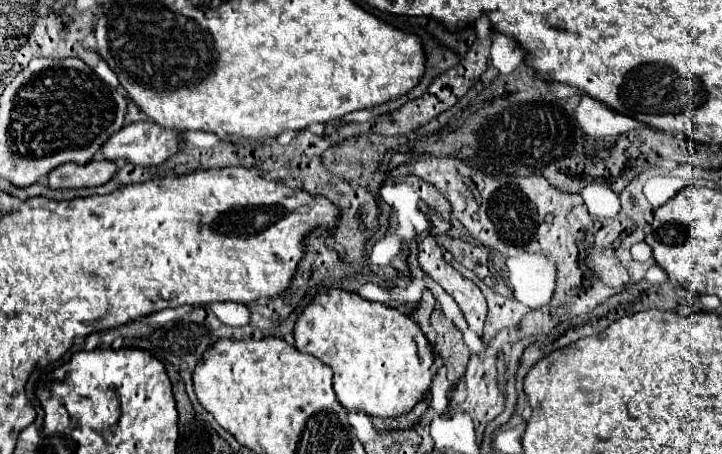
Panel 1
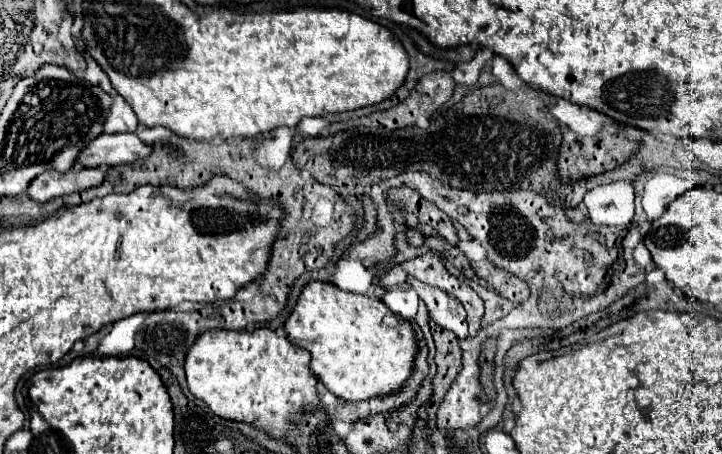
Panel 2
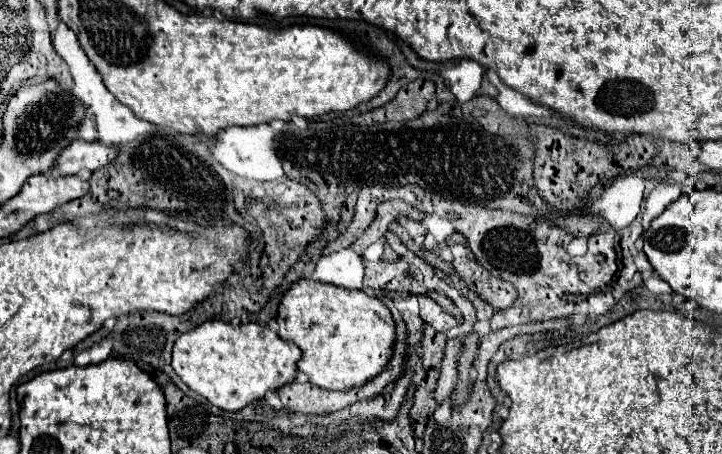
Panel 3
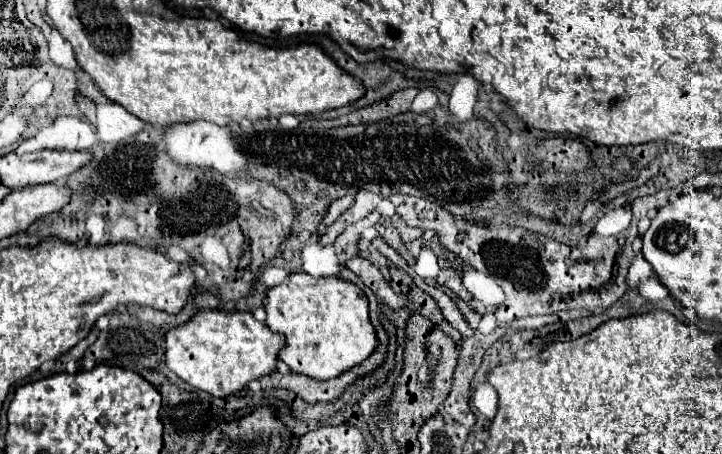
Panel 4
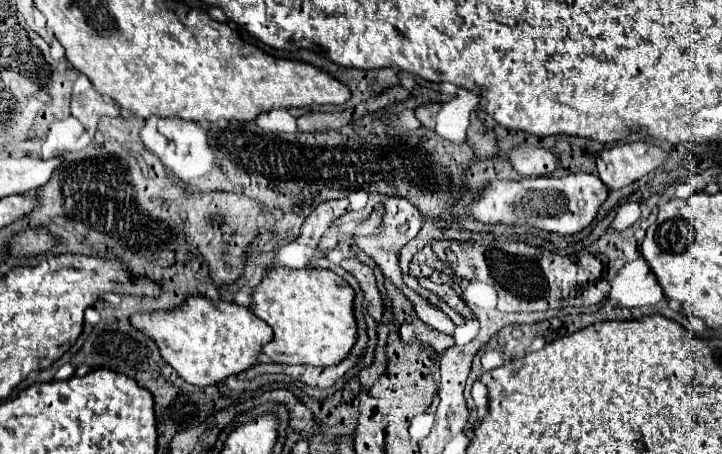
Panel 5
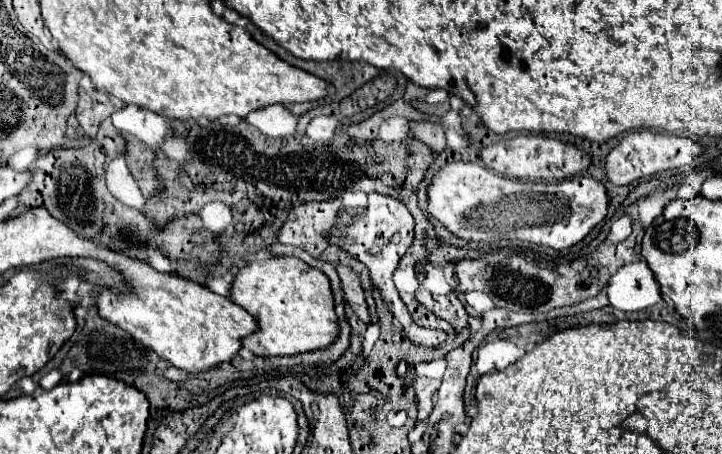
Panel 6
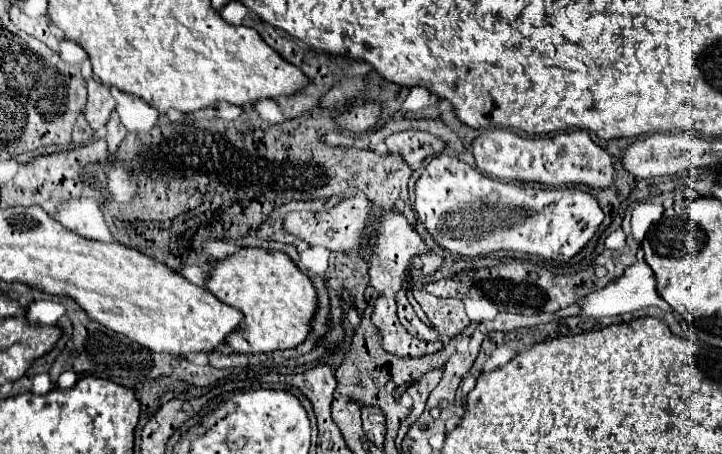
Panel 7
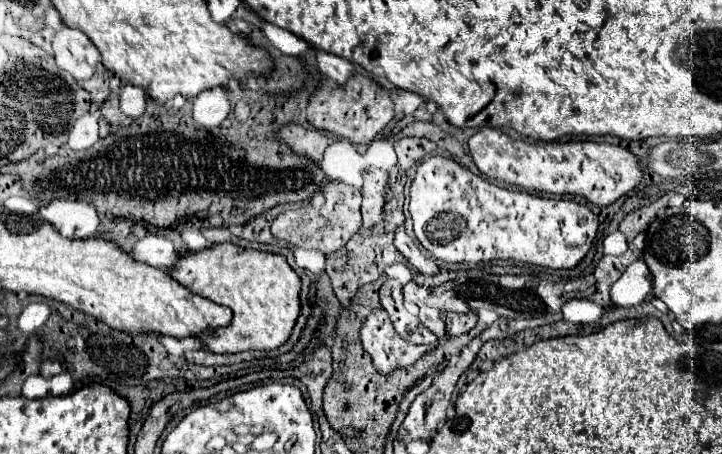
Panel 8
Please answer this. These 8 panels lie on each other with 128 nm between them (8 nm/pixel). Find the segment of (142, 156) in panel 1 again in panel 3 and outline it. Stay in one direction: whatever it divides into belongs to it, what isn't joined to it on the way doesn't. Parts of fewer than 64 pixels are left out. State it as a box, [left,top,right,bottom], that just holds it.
[54,142,116,176]

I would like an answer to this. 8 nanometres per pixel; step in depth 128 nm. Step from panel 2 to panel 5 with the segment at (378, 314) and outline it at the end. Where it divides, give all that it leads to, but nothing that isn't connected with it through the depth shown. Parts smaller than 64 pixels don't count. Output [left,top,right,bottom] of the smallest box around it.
[250,266,356,366]

